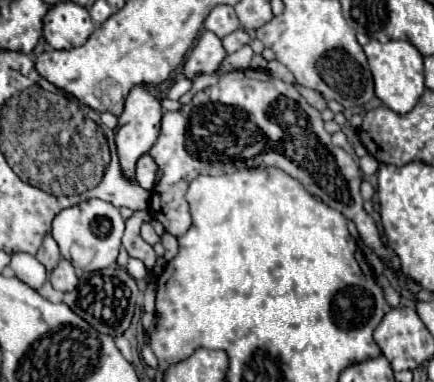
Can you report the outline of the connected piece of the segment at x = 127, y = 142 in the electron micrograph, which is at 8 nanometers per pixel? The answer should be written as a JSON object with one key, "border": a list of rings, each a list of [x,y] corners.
{"border":[[[135,86],[135,90],[131,90],[131,94],[127,96],[125,110],[119,116],[119,124],[115,128],[115,144],[117,144],[117,154],[119,154],[119,162],[121,162],[123,176],[127,180],[131,180],[131,182],[135,180],[135,164],[137,164],[137,160],[151,150],[151,146],[155,144],[155,140],[159,136],[161,114],[163,114],[161,104],[149,92],[147,86]]]}

